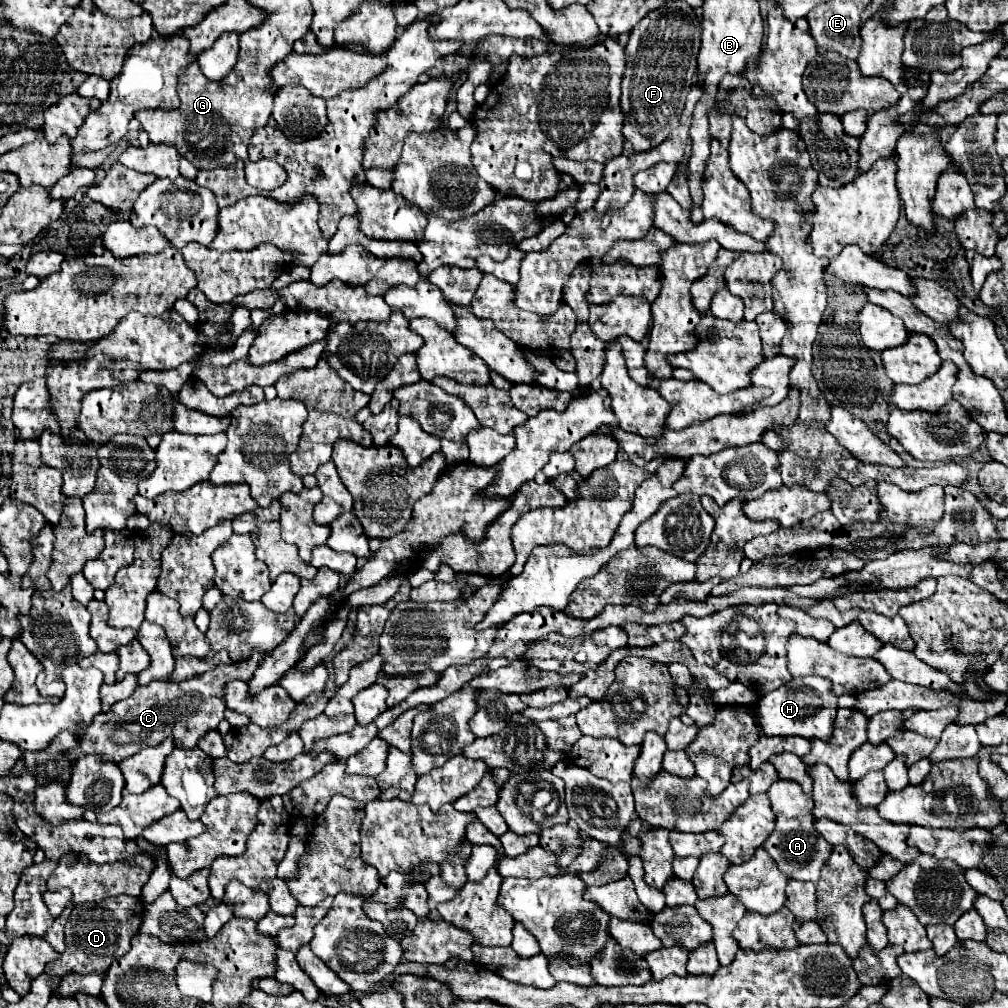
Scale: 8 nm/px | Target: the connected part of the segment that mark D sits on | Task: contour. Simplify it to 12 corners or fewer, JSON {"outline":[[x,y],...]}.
{"outline":[[143,901],[73,907],[47,975],[105,973],[129,951]]}

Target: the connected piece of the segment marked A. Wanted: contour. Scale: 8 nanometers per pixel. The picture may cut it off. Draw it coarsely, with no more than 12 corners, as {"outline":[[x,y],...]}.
{"outline":[[775,781],[777,817],[763,845],[791,879],[817,883],[833,847],[815,831],[811,797]]}

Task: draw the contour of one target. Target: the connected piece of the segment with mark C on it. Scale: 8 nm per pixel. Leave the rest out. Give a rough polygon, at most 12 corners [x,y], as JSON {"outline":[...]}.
{"outline":[[265,655],[153,681],[97,715],[69,751],[119,763],[169,735],[193,748],[225,713],[221,687]]}

